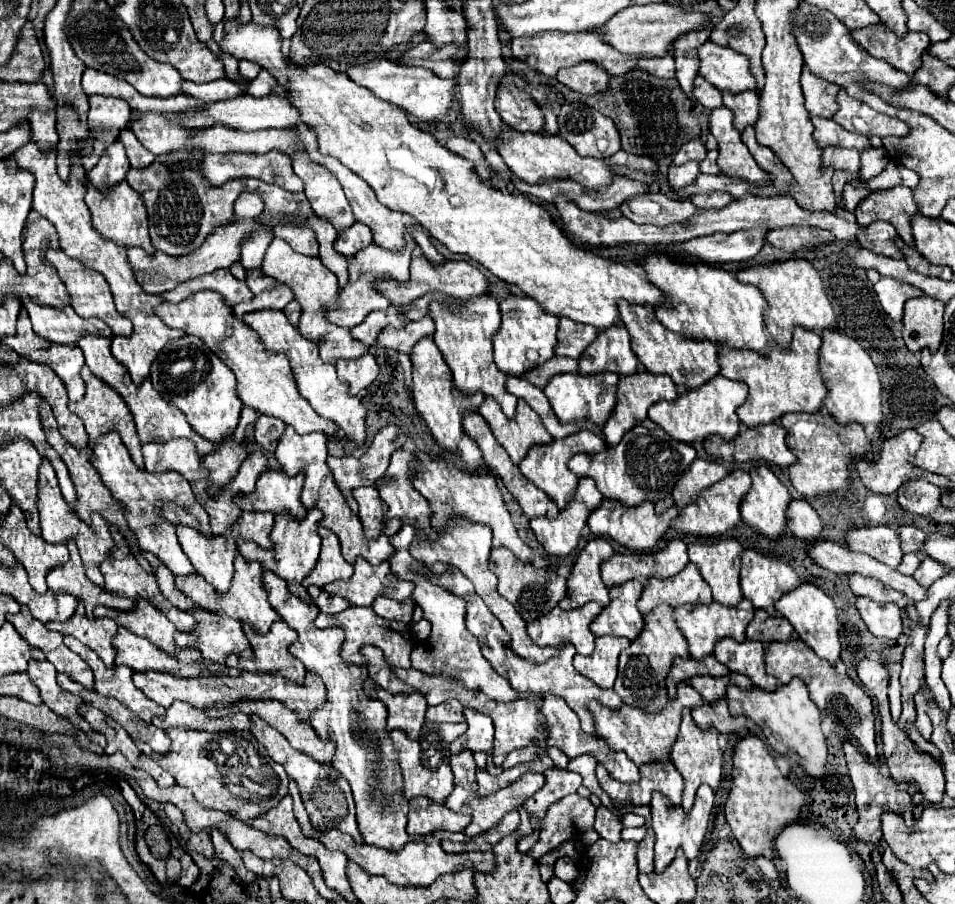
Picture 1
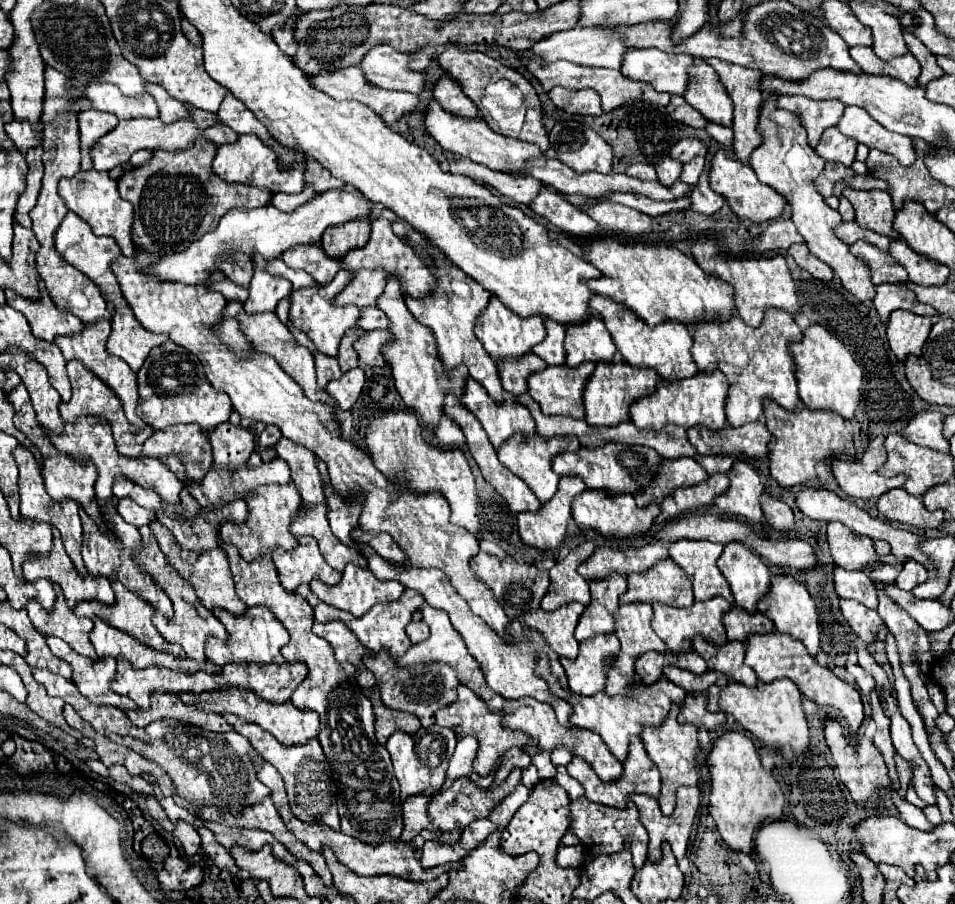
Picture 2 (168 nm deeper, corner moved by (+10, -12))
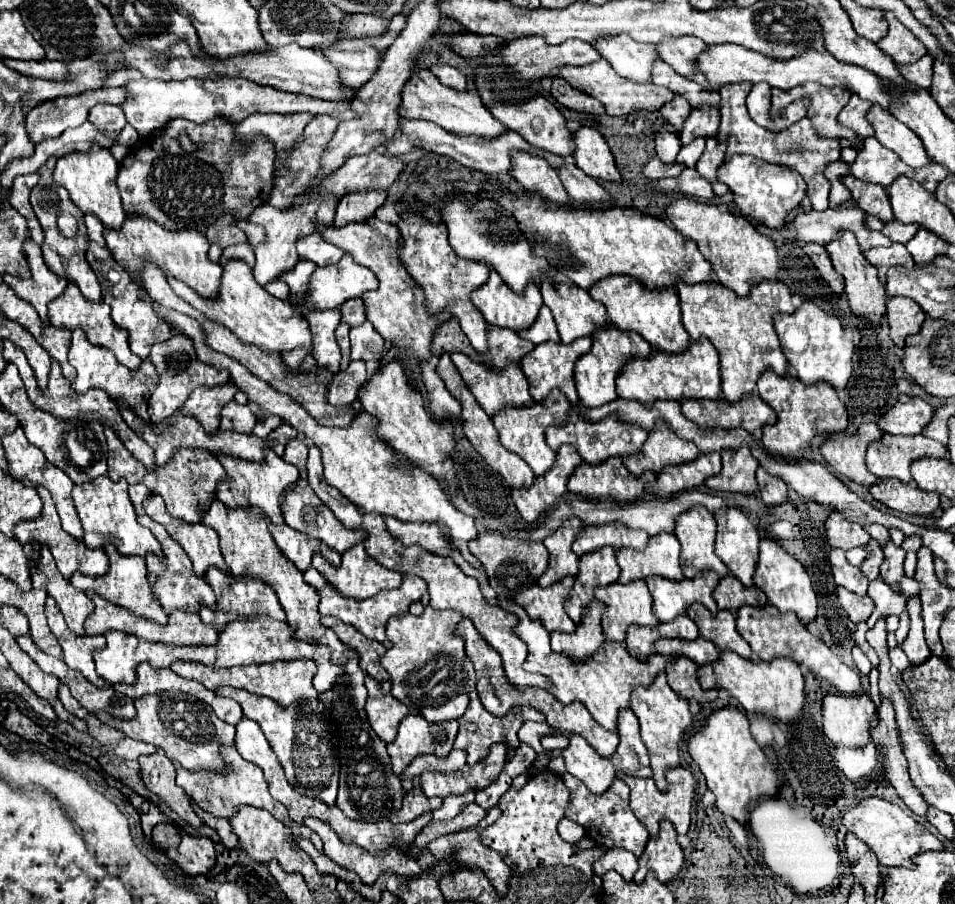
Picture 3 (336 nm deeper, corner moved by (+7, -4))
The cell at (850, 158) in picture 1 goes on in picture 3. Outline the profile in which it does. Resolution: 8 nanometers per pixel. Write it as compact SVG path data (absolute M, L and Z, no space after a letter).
M851 95L851 99L849 99L849 103L845 105L845 109L839 113L839 121L845 125L845 127L849 127L849 129L853 129L857 135L861 135L863 139L865 137L871 137L873 135L873 127L869 127L869 123L867 123L867 117L865 117L865 113L871 109L871 101L861 101L861 97L857 97L857 95Z

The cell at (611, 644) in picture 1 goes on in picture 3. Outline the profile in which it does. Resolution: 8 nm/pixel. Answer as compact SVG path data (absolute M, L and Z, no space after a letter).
M593 601L589 609L585 609L585 617L581 625L573 633L551 633L551 649L557 653L565 653L573 661L583 661L591 653L595 653L605 637L601 631L601 613L605 605L601 601Z

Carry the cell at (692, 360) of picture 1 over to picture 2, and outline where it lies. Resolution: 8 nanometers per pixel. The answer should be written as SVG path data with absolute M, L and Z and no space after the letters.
M594 295L590 299L590 309L602 317L602 321L606 323L614 339L616 349L622 353L628 365L636 369L654 369L664 381L680 381L680 379L690 379L698 375L698 367L694 365L692 353L690 353L694 339L684 325L678 325L676 321L668 321L654 329L646 327L644 321L640 321L634 313L630 313L630 309L602 295Z

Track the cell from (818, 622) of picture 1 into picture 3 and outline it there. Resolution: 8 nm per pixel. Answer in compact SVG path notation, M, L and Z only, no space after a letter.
M761 539L759 545L759 559L757 559L757 569L753 575L753 583L765 591L767 599L771 605L775 605L779 611L793 611L797 613L797 617L803 623L809 623L811 619L815 619L817 613L817 597L815 591L811 587L811 579L805 571L805 567L793 557L789 555L777 541L773 539Z

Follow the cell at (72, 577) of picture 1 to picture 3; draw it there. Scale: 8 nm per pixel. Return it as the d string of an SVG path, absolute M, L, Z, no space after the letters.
M37 487L37 493L43 501L43 511L41 511L41 517L37 517L37 521L21 521L21 525L17 525L17 529L13 529L13 535L25 545L25 543L45 543L49 545L55 561L57 561L57 567L61 571L61 575L65 579L71 579L71 575L75 571L81 571L85 575L101 575L109 569L109 559L105 555L103 549L89 549L87 545L83 545L83 541L77 541L75 537L69 537L63 527L61 527L61 521L59 521L59 515L57 515L57 509L51 501L51 493L45 489L45 487Z

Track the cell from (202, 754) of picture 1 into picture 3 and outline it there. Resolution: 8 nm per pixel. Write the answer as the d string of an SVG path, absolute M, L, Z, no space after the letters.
M153 693L145 695L135 701L137 715L135 719L113 719L109 713L95 713L103 723L123 731L131 739L139 739L145 743L151 743L155 747L165 749L165 755L171 761L179 761L185 769L197 771L197 769L207 769L207 771L221 771L225 765L219 755L219 745L233 745L235 737L235 727L221 721L209 705L203 701L197 701L191 695L183 693Z

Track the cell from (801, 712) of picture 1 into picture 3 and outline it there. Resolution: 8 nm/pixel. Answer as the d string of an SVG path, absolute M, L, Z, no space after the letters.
M721 651L719 659L697 669L697 679L705 691L709 689L727 689L747 713L761 713L767 717L777 717L781 721L791 721L799 717L805 701L803 693L803 675L795 661L789 657L775 657L773 661L745 659L733 651Z

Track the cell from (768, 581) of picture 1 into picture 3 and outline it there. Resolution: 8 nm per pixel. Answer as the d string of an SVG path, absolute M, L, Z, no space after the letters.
M741 507L721 509L715 517L715 553L729 571L745 585L753 585L753 571L759 557L759 529Z

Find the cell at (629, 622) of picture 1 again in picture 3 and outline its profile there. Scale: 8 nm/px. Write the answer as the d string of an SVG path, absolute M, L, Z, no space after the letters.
M599 549L597 553L585 553L585 557L579 557L581 569L575 577L573 593L569 593L569 601L565 601L565 611L569 617L573 617L575 623L581 621L583 607L593 601L593 589L595 587L607 587L609 583L619 579L617 561L615 561L615 549Z

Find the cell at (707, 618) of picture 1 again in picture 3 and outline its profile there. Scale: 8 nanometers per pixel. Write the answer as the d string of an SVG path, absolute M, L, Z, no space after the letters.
M697 573L693 579L681 581L645 577L653 597L653 613L661 623L673 621L677 615L685 613L691 603L703 603L711 613L717 613L717 603L713 601L713 589L717 581L717 573Z

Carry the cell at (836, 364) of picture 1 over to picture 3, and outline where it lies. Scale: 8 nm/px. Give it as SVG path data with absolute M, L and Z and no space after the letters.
M803 301L795 313L777 313L773 319L783 353L793 373L807 385L827 381L833 387L845 387L853 371L853 343L843 337L843 327L837 317L825 313L811 301Z

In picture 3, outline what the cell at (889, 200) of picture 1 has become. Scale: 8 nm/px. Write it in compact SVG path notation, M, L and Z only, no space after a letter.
M845 175L845 177L841 177L841 181L851 191L853 201L867 215L875 215L885 223L891 223L895 219L893 211L891 211L889 197L887 197L887 189L883 185L867 183L867 181L861 181L861 179L853 177L853 175Z

